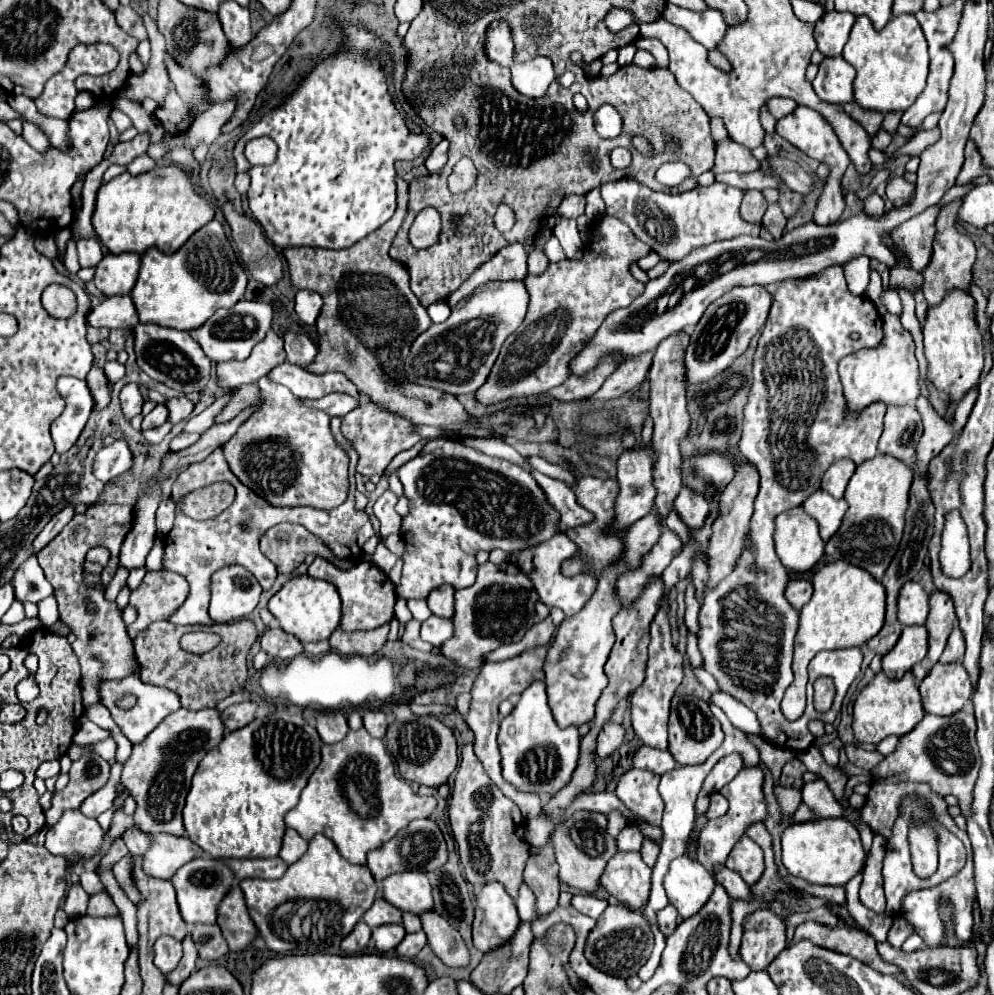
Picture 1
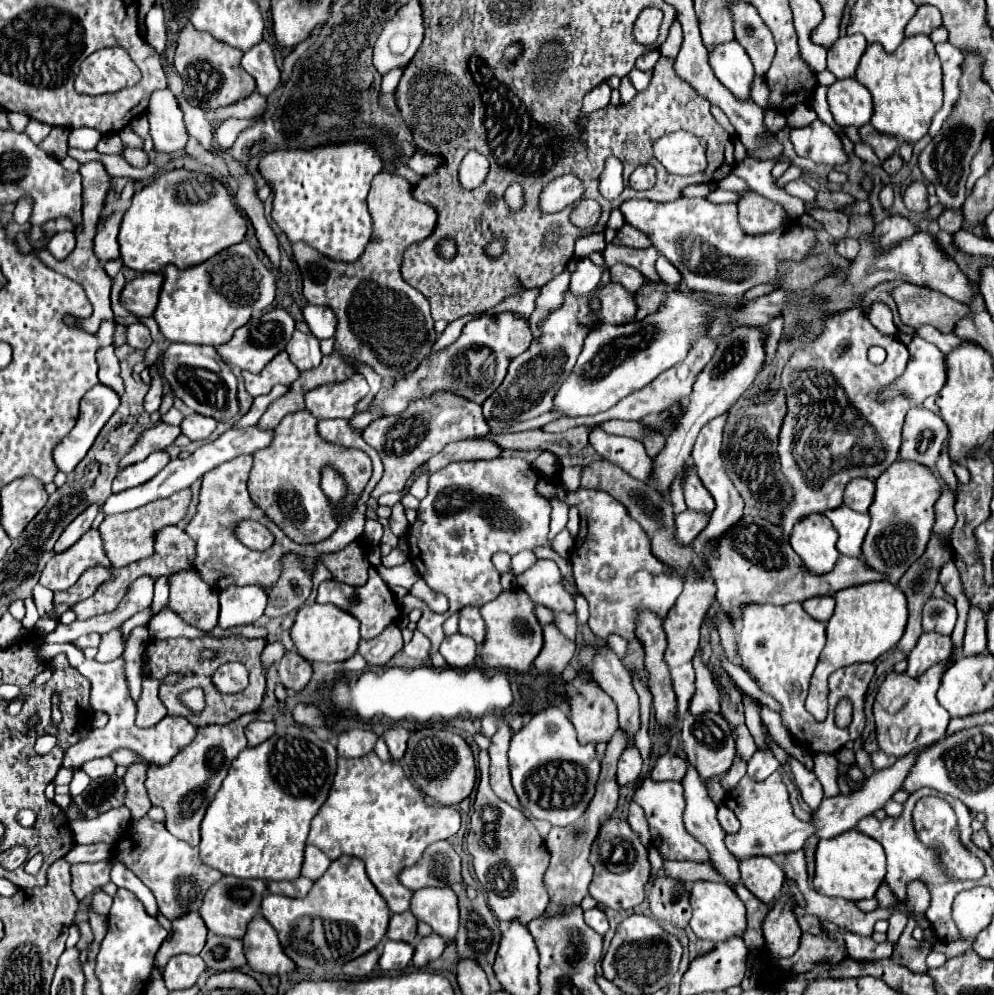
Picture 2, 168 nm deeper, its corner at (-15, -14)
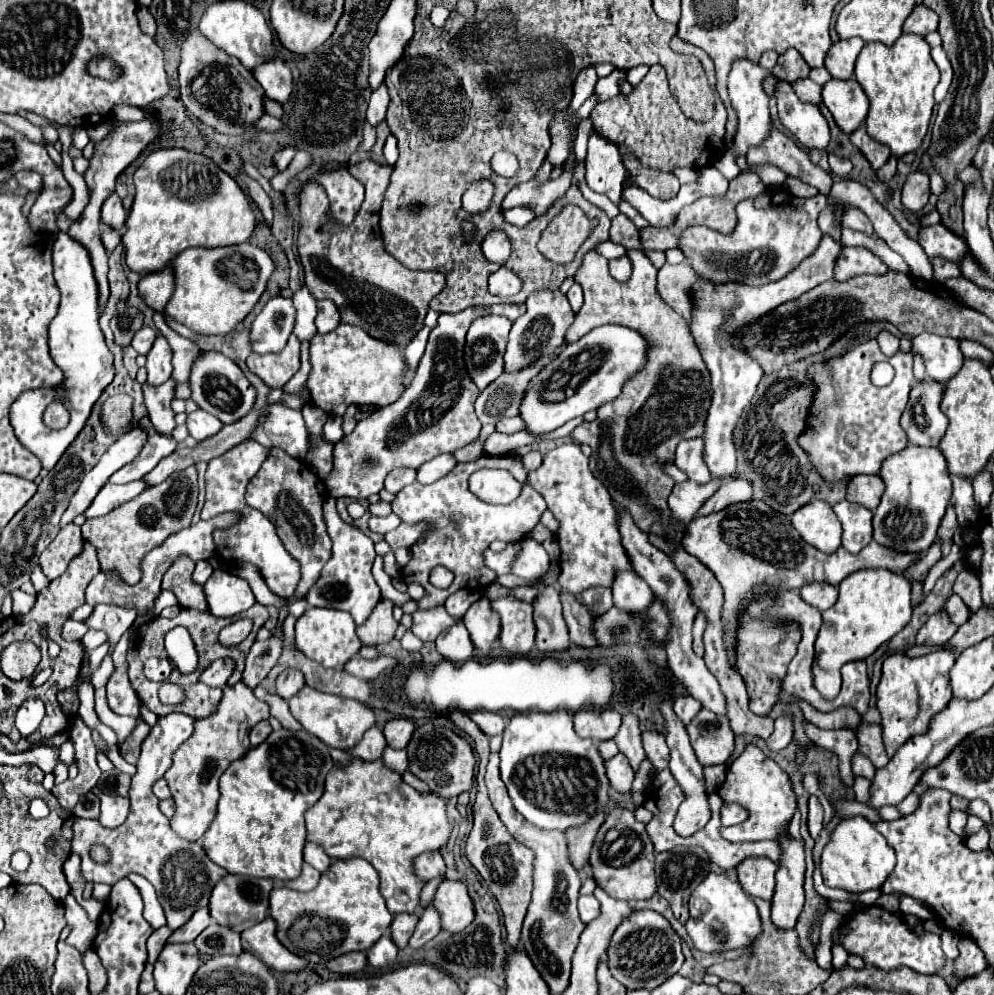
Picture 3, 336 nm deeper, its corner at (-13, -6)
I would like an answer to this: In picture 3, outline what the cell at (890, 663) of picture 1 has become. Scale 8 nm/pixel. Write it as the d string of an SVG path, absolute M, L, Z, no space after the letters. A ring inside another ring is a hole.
M938 610L918 630L916 644L936 644L936 646L944 646L954 636L954 632L956 632L956 624L950 622L950 618L948 618L948 614L944 610Z

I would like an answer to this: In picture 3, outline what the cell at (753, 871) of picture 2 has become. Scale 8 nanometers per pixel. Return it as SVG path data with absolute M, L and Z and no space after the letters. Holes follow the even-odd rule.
M746 858L738 868L738 882L746 894L762 900L774 896L774 874L778 864L768 858Z

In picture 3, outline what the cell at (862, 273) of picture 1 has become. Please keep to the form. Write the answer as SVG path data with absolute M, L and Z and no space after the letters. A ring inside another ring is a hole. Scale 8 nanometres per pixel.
M880 332L878 336L878 346L882 350L882 354L886 356L894 356L898 352L898 346L900 346L900 340L896 336L892 336L890 332Z

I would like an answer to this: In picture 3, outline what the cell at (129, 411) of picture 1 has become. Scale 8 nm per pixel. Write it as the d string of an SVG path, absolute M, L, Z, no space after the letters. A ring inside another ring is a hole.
M160 334L152 346L152 350L148 352L148 362L146 362L146 370L148 370L148 384L150 386L160 386L164 384L170 376L172 376L172 350L166 342L166 338Z

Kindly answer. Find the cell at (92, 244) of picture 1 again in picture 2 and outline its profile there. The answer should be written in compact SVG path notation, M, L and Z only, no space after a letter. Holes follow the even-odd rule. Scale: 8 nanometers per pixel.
M114 212L112 216L108 216L106 222L104 222L104 228L94 238L94 254L102 264L106 264L108 260L118 260L120 258L118 240L116 240L120 220L122 220L122 212Z

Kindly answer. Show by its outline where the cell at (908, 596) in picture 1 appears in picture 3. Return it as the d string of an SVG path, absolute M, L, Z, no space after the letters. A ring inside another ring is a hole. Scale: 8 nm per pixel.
M952 594L950 598L948 598L948 602L944 604L944 610L948 612L948 616L950 616L950 620L956 624L956 626L960 626L960 624L964 624L972 614L970 614L970 608L962 602L962 598L958 598L956 594Z

